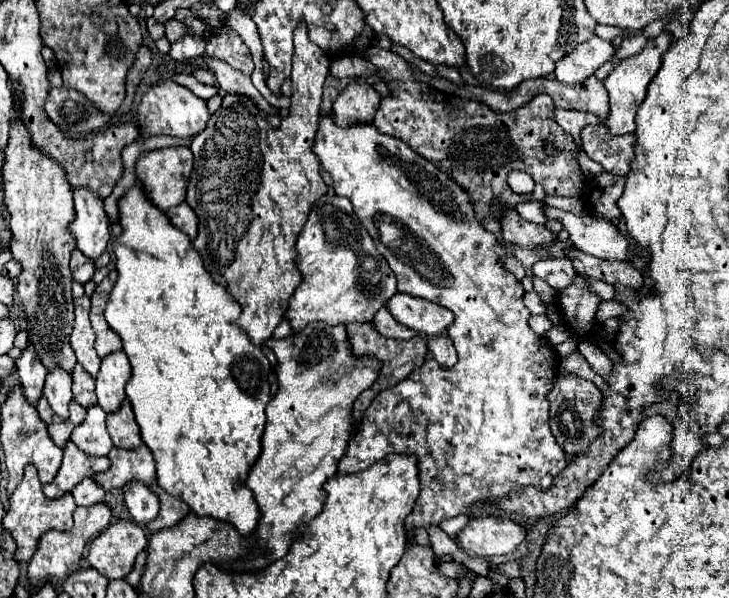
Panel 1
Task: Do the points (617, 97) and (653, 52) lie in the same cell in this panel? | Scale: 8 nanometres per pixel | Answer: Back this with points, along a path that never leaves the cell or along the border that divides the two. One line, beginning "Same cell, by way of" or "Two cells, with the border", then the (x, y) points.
Same cell, by way of (619, 97)

